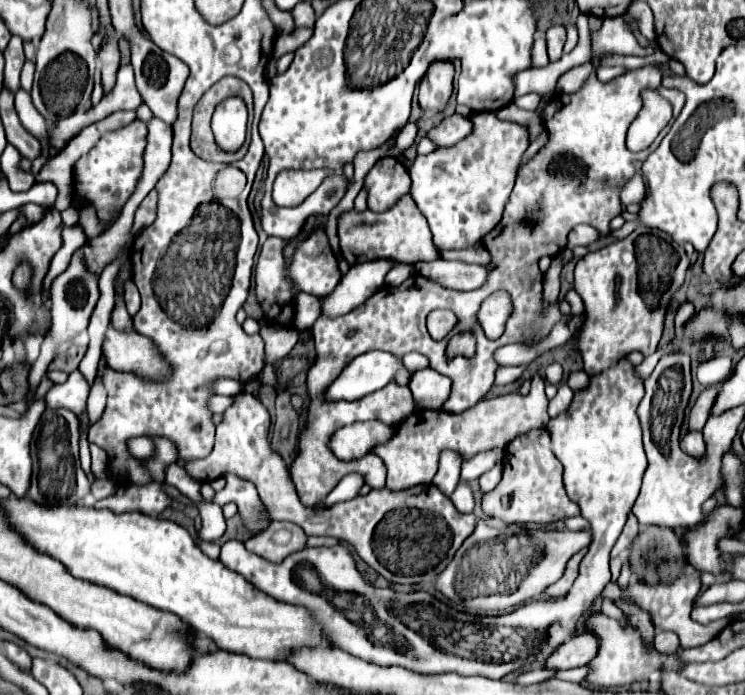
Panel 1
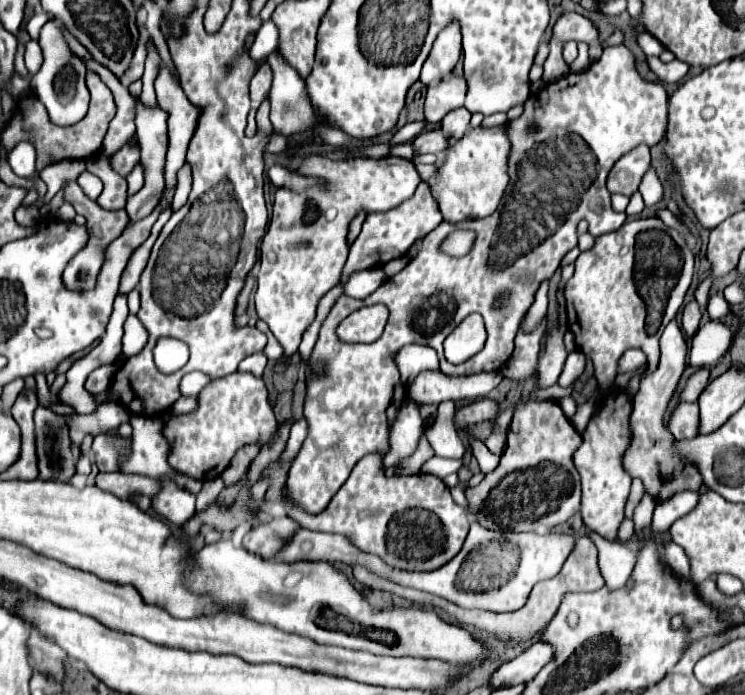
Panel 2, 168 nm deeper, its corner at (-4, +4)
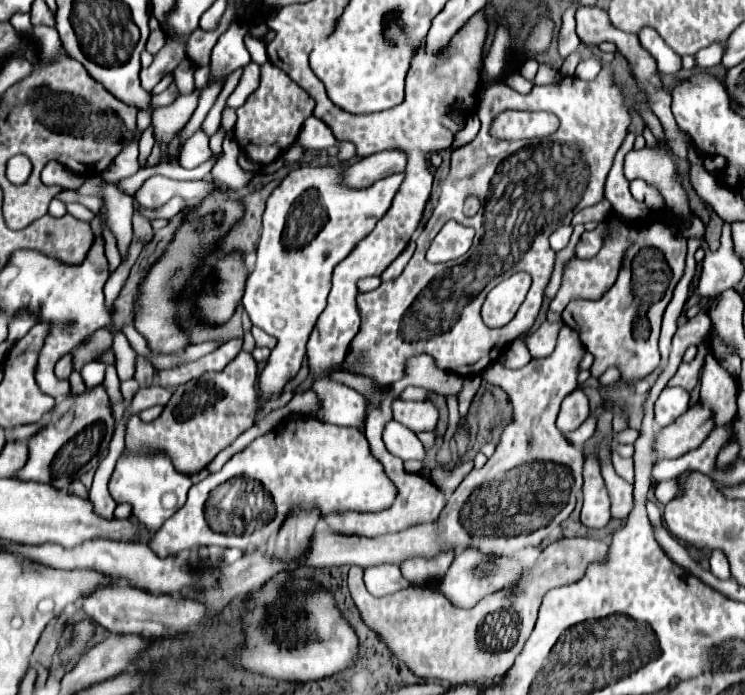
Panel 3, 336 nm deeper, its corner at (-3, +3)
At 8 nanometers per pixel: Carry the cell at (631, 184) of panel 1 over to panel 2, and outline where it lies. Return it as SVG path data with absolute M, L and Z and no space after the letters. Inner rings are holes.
M637 146L635 150L631 150L623 158L619 158L619 162L615 162L615 166L611 168L611 172L607 176L607 190L611 194L633 196L639 190L639 184L641 184L645 172L649 170L649 166L651 166L649 148Z

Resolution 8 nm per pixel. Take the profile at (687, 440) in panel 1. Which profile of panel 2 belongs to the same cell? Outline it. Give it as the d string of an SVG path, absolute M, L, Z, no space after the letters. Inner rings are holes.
M681 402L671 414L669 430L677 440L695 438L699 434L699 406Z

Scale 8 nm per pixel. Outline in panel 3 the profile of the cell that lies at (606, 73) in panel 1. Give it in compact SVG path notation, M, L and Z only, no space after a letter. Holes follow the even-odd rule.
M714 43L714 45L706 47L706 49L702 49L702 51L696 55L696 59L698 59L698 67L700 67L700 69L714 67L714 65L718 65L720 59L722 59L722 49L718 47L718 43Z

